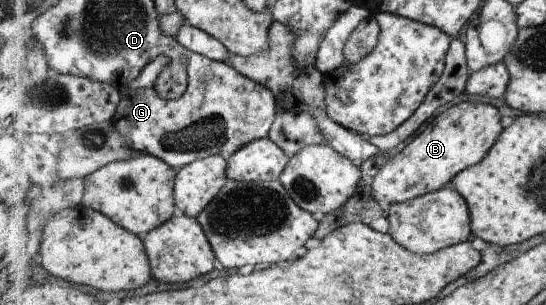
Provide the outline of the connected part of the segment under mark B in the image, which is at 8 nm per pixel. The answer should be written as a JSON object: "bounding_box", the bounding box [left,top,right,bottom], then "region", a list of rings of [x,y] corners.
{"bounding_box":[373,102,505,206],"region":[[[459,102],[449,107],[378,172],[373,181],[373,196],[392,206],[451,186],[458,174],[489,154],[505,128],[501,111],[495,105]]]}

